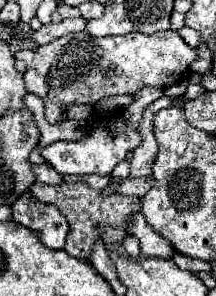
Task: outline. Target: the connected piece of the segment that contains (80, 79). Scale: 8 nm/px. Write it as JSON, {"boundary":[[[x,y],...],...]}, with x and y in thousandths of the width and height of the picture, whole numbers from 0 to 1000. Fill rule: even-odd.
{"boundary":[[[806,101],[722,108],[704,122],[611,108],[491,128],[426,128],[398,108],[343,108],[259,128],[213,155],[93,169],[74,176],[74,196],[120,209],[120,297],[204,338],[213,405],[231,419],[278,419],[306,412],[306,378],[343,351],[444,351],[472,331],[620,318],[667,291],[778,297],[824,284],[870,257],[880,216],[917,203],[917,176]]]}

